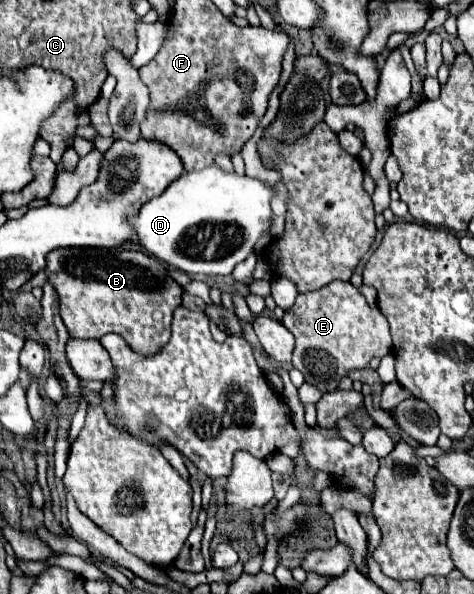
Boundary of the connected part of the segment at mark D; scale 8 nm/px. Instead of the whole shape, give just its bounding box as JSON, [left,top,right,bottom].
[133,163,277,275]

